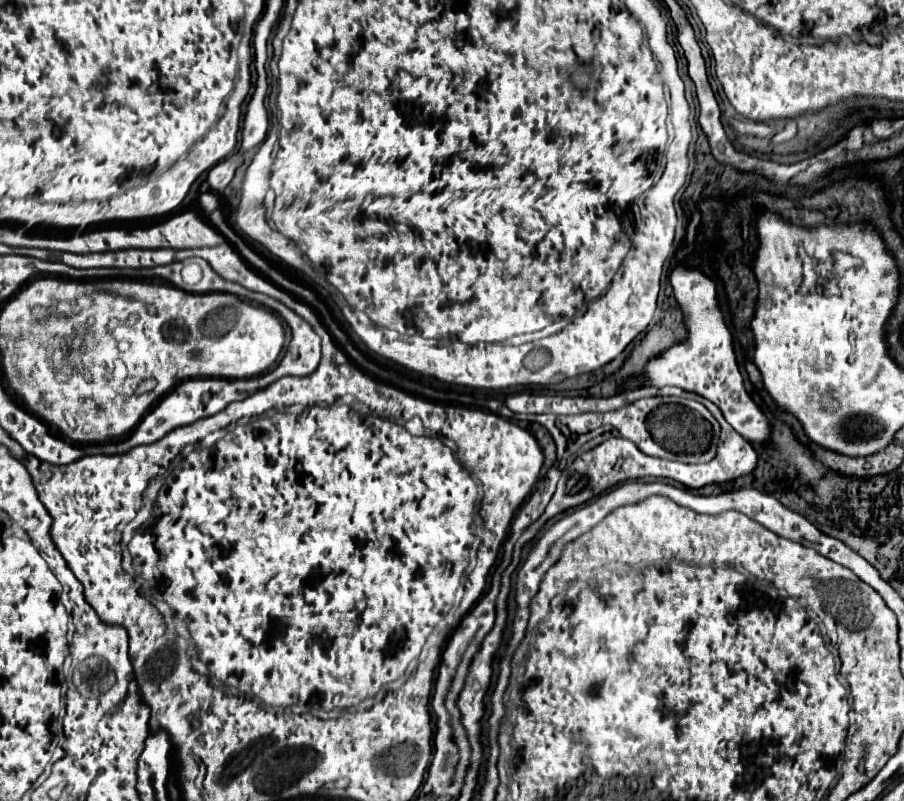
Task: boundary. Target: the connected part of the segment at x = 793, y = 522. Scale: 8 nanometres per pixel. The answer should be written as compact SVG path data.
M741 488L741 490L729 490L729 492L721 492L721 494L711 494L711 496L701 496L701 494L695 494L697 496L697 506L701 510L715 510L713 514L719 514L719 512L725 512L725 510L737 510L737 512L743 512L745 516L749 516L751 520L759 522L761 526L769 528L771 532L783 536L783 538L789 538L793 542L799 542L803 544L803 532L819 532L809 520L805 520L803 516L791 512L789 508L785 508L777 498L773 496L767 496L755 488Z

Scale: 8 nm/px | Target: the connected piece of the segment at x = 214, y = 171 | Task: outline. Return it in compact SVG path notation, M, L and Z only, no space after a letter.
M223 160L223 162L215 164L215 166L209 170L207 182L209 182L209 186L211 186L213 190L219 190L219 192L221 192L221 190L231 182L233 174L235 174L235 164L233 164L233 160Z

